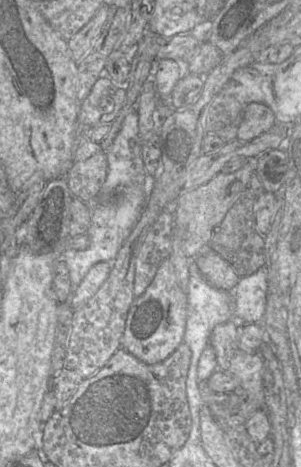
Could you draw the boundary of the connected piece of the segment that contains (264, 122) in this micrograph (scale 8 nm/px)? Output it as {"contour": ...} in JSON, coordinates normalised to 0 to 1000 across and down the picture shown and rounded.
{"contour":[[[850,218],[827,221],[811,227],[784,298],[834,302],[907,278],[917,270],[914,246],[887,225]]]}

